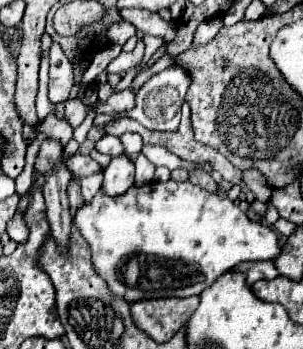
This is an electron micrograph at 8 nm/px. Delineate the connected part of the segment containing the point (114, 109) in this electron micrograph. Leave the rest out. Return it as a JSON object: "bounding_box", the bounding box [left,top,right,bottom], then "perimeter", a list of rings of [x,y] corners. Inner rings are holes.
{"bounding_box":[97,89,135,115],"perimeter":[[[131,89],[113,93],[105,103],[97,105],[97,113],[105,113],[105,115],[115,115],[115,113],[123,113],[135,107],[135,93]]]}

